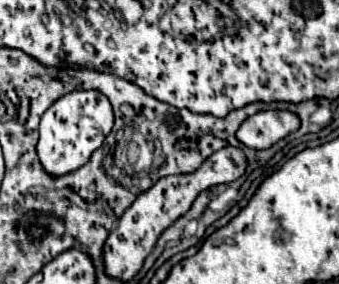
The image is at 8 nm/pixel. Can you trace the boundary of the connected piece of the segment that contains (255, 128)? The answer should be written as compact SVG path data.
M266 110L244 120L238 130L238 140L248 148L270 148L284 136L300 128L300 118L288 110Z

